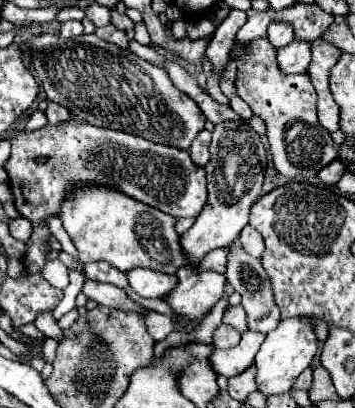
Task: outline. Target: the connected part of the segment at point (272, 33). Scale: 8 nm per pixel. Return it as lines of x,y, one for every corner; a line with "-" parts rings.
273,22
269,26
269,42
275,48
283,48
285,44
293,42
293,38
295,38
295,30
289,22

